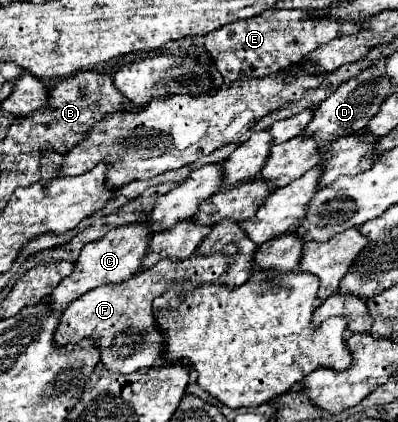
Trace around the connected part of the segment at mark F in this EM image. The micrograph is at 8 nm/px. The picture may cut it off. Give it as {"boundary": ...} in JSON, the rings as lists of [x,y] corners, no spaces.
{"boundary":[[[226,243],[222,247],[222,253],[212,255],[200,255],[194,253],[190,259],[164,259],[150,269],[144,269],[136,275],[132,275],[128,281],[122,283],[110,283],[96,287],[94,291],[88,291],[80,295],[74,303],[66,307],[62,313],[60,325],[54,333],[56,345],[76,343],[84,337],[92,337],[100,345],[100,363],[108,367],[110,371],[138,371],[140,367],[152,367],[162,359],[164,353],[164,339],[156,339],[156,327],[154,327],[154,313],[152,313],[152,301],[154,297],[162,295],[166,287],[170,287],[172,281],[192,277],[196,283],[212,281],[216,283],[226,267],[230,267],[232,257],[236,257],[238,245]]]}

